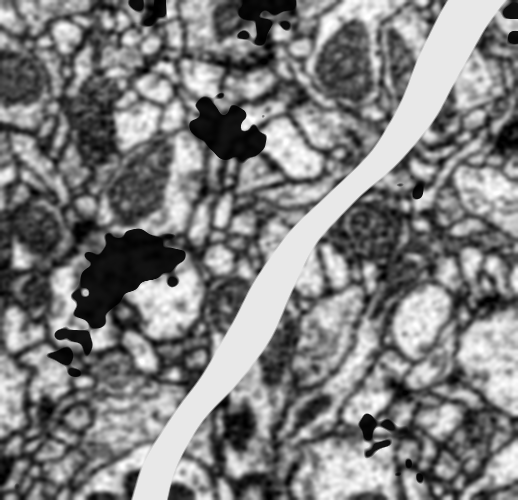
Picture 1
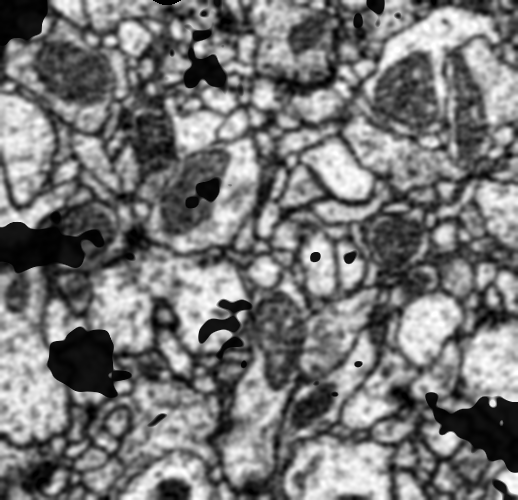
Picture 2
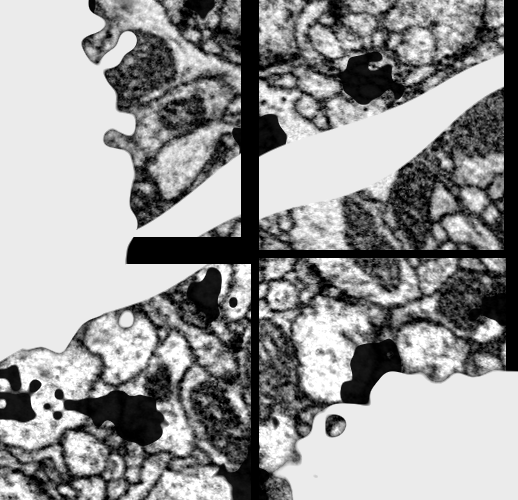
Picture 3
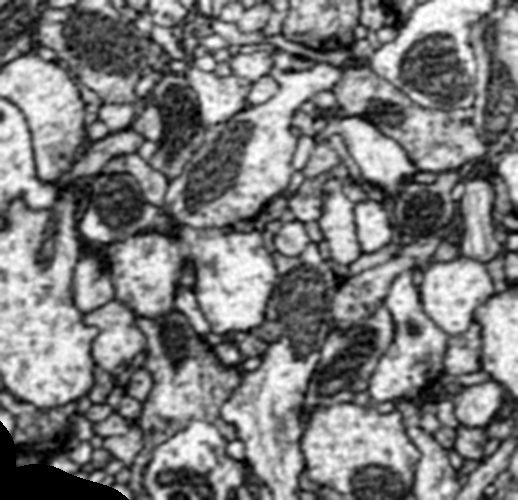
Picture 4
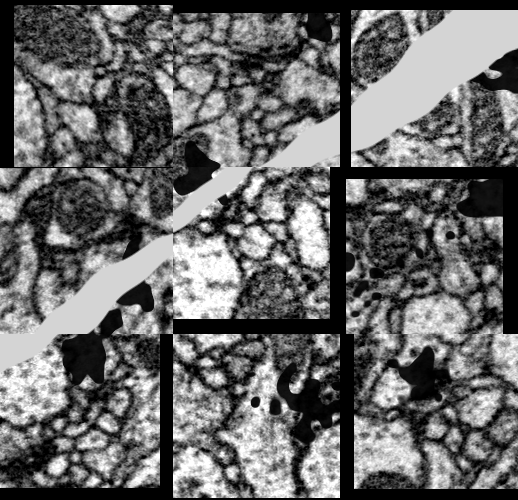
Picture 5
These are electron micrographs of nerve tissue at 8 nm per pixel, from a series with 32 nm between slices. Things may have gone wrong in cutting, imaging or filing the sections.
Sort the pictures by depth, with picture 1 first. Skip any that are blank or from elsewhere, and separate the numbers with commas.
1, 2, 5, 4, 3

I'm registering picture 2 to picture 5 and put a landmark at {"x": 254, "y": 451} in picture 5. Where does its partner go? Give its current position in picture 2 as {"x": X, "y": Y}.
{"x": 237, "y": 457}

